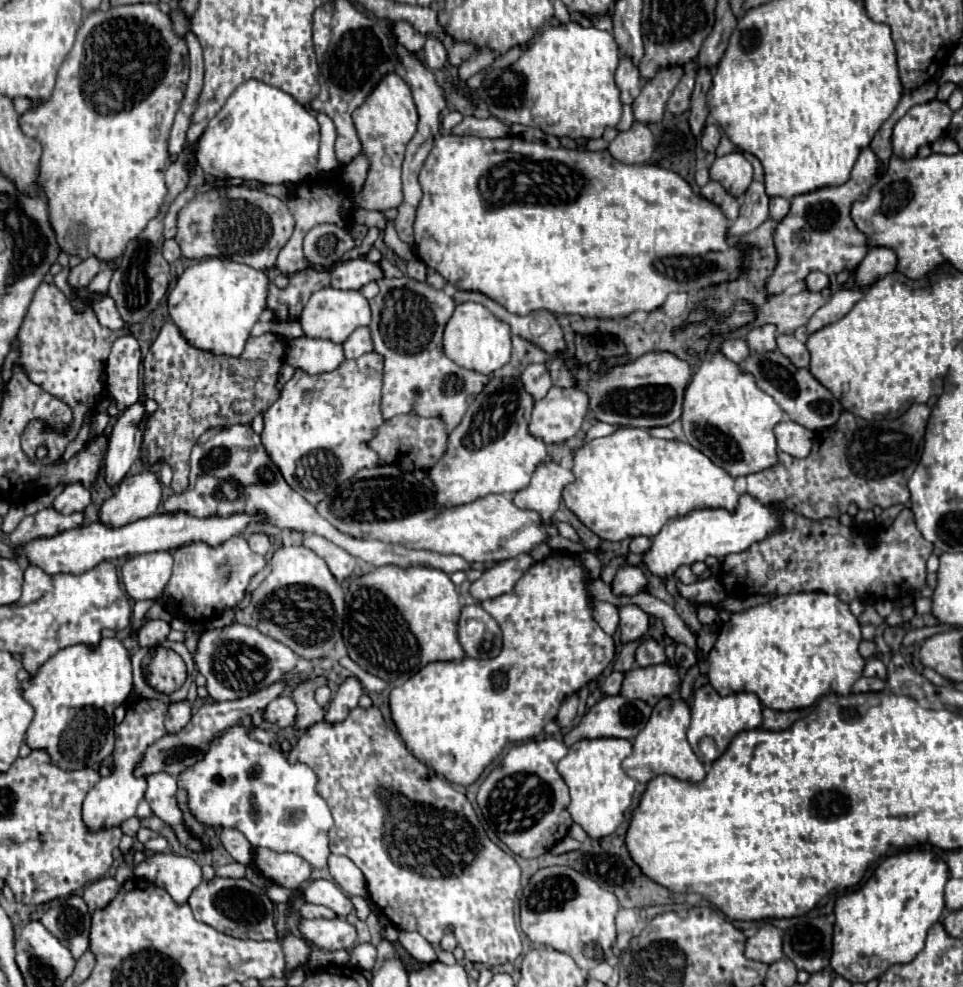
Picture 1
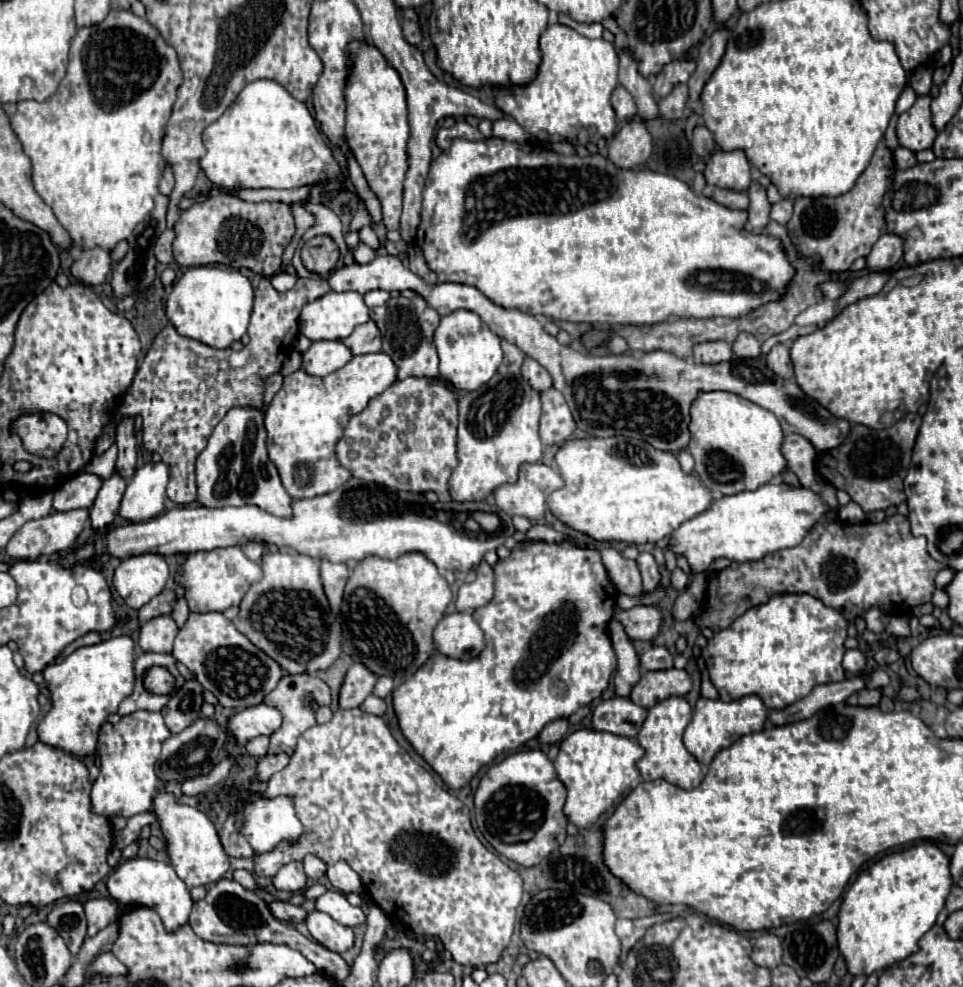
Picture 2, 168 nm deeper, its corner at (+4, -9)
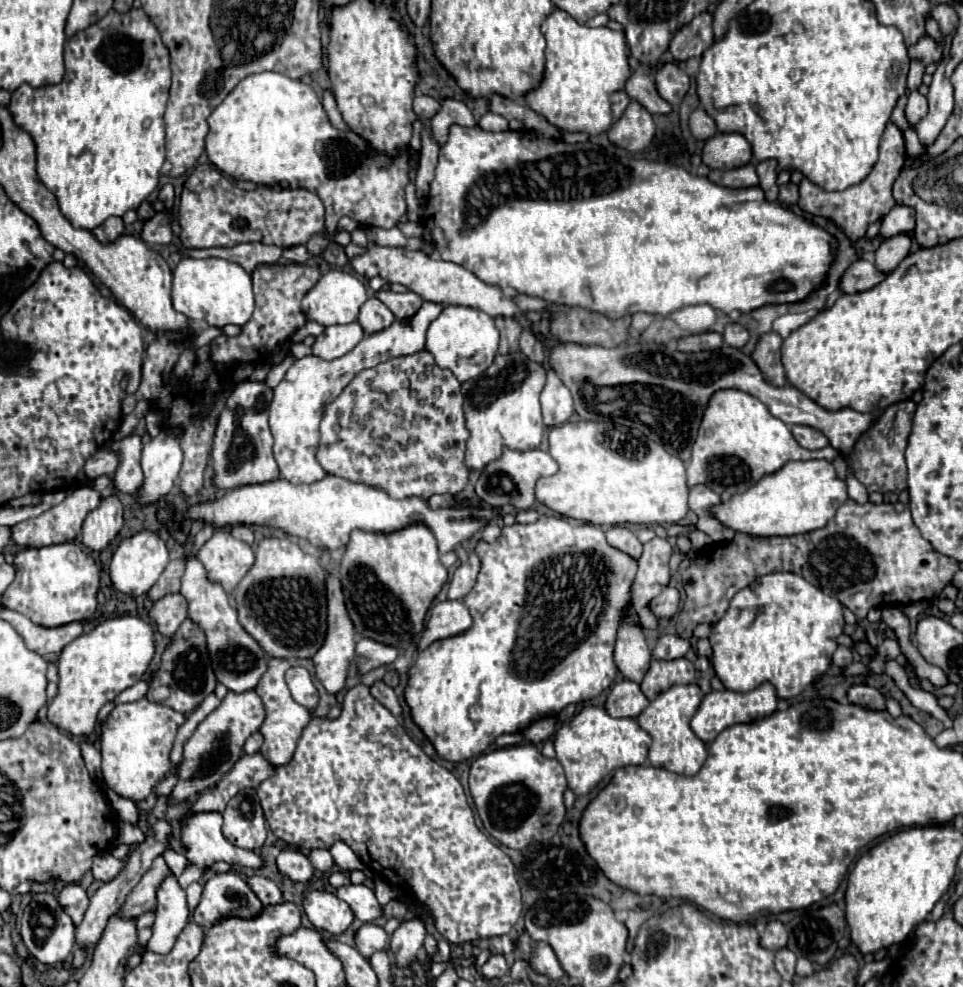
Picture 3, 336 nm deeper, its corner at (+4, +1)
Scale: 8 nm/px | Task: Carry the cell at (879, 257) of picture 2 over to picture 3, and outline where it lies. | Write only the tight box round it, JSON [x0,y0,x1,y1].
[880,204,914,238]

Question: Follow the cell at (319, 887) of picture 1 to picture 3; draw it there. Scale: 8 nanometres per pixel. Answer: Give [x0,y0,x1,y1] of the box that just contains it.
[336,884,382,922]

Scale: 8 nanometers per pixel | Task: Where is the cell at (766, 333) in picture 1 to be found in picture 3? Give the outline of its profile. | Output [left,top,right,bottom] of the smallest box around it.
[722,322,748,348]

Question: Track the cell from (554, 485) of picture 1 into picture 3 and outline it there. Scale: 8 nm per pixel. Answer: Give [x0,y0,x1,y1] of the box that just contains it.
[474,448,558,510]

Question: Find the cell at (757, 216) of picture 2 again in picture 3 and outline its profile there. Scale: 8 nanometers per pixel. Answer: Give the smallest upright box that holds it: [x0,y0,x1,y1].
[756,160,778,202]

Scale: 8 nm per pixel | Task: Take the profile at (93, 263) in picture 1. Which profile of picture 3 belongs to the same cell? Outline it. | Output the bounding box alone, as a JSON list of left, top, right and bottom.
[92,216,124,242]

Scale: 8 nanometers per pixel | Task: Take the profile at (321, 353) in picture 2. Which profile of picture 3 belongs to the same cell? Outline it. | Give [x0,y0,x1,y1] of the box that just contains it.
[312,322,364,360]

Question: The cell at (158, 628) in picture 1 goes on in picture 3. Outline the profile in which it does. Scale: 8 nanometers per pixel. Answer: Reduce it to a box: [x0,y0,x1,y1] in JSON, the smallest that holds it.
[150,592,188,636]

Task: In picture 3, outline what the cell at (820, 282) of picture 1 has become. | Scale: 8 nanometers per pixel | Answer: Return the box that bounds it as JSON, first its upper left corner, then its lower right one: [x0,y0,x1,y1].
[840,258,886,294]

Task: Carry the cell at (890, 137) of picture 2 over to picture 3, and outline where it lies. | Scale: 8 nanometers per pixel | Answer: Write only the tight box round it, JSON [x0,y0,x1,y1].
[890,95,910,130]

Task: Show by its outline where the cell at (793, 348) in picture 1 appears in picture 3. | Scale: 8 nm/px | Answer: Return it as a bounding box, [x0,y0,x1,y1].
[752,332,786,388]

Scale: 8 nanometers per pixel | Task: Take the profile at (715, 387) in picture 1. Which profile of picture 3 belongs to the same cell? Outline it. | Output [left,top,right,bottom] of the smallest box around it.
[686,390,836,496]

